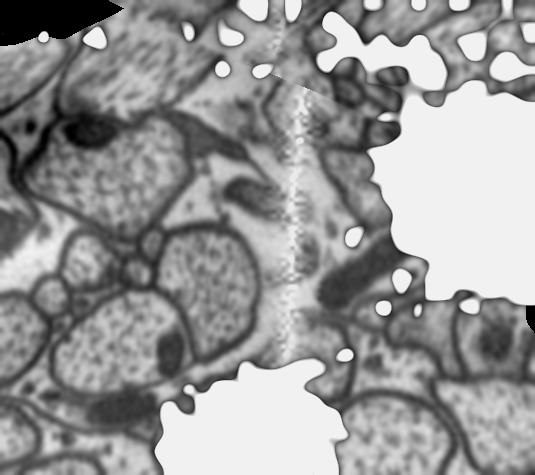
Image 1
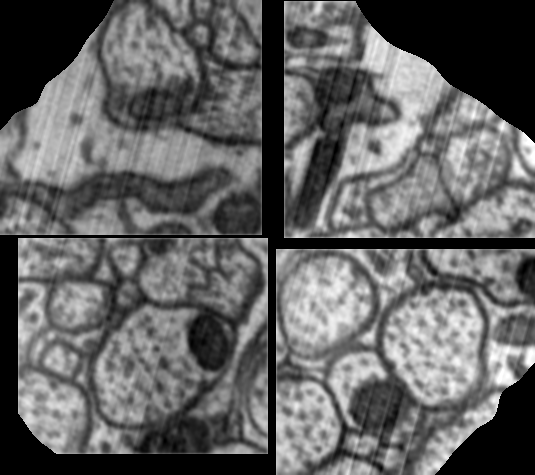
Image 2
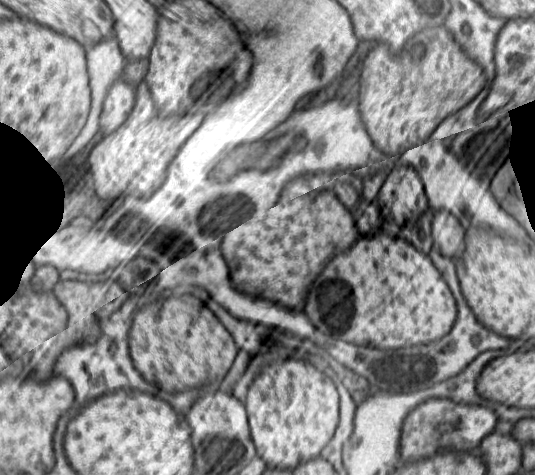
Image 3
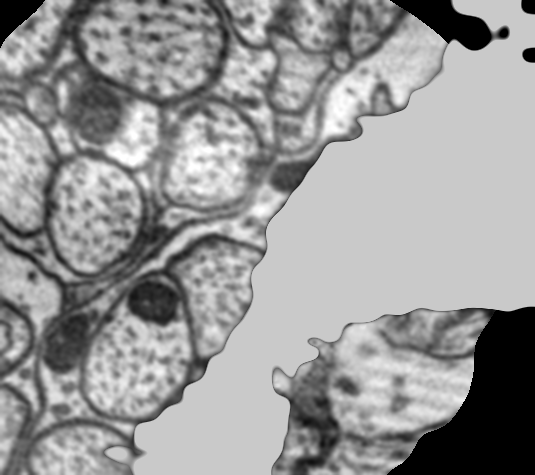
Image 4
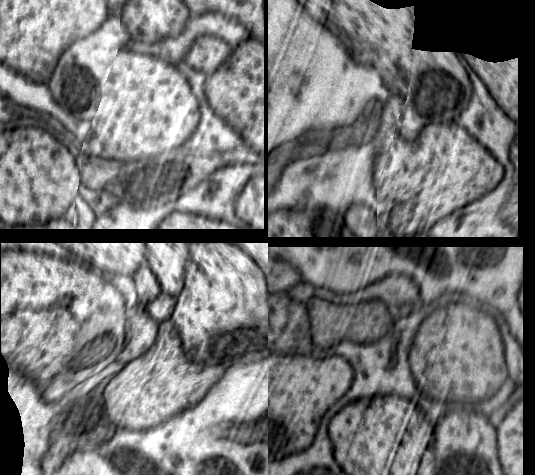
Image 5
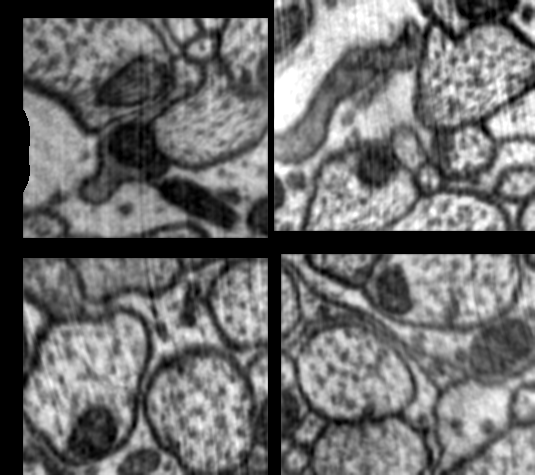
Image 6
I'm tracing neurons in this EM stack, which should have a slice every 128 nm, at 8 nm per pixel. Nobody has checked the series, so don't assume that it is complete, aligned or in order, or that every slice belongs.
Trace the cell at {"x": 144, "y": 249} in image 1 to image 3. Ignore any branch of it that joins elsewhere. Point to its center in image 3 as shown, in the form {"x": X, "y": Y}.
{"x": 345, "y": 194}

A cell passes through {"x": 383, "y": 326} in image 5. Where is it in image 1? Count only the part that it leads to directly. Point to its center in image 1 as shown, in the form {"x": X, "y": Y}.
{"x": 432, "y": 322}

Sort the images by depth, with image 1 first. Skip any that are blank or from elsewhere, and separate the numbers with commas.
1, 3, 4, 2, 5, 6

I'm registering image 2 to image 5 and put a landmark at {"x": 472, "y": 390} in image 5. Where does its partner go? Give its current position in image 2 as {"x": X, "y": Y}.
{"x": 327, "y": 338}

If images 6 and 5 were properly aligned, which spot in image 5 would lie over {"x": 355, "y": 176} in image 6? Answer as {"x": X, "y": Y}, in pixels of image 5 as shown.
{"x": 301, "y": 231}

